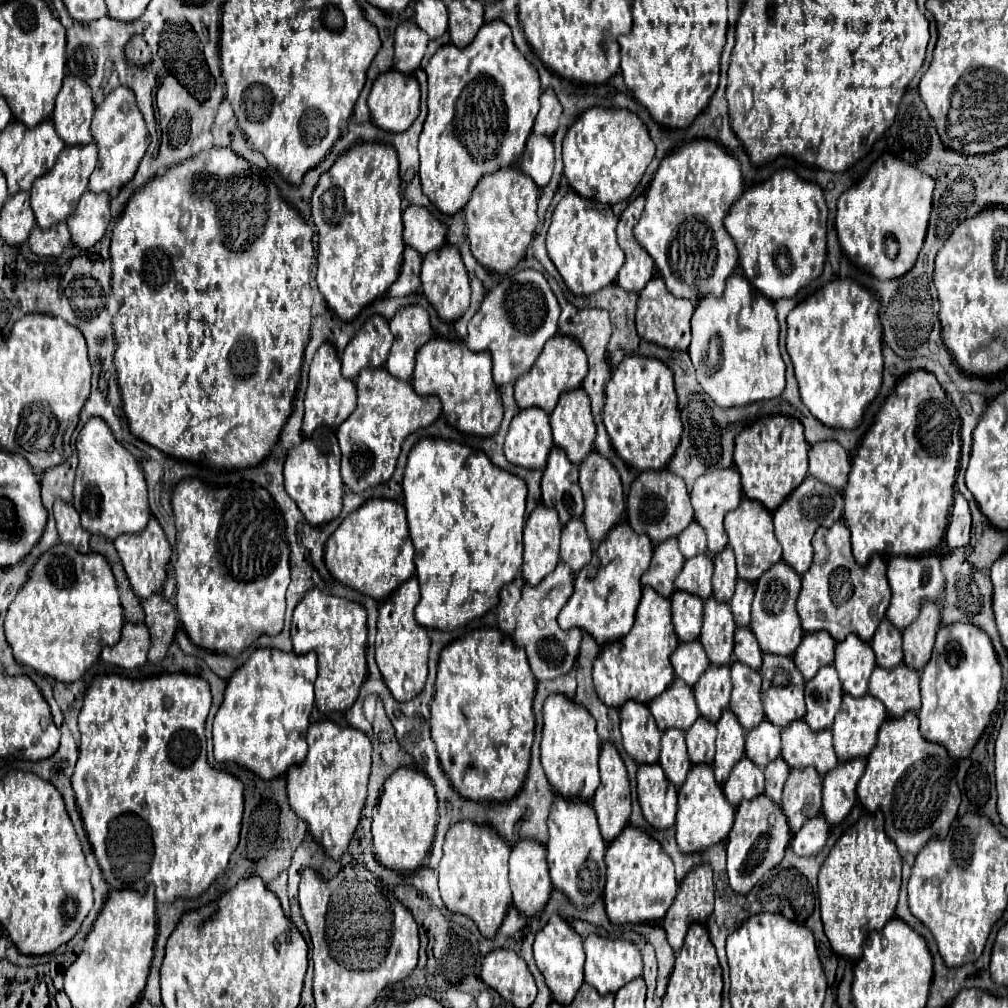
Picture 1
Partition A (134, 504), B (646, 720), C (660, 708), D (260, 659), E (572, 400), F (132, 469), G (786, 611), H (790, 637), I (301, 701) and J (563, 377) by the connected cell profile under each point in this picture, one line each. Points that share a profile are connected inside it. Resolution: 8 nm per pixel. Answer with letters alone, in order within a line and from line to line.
A F
B
C
D I
E
G H
J

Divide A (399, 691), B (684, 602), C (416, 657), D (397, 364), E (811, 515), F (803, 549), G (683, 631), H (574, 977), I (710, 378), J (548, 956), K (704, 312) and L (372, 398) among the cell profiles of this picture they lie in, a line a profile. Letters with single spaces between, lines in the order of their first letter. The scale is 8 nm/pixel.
A C
B G
D
E F
H J
I K
L

